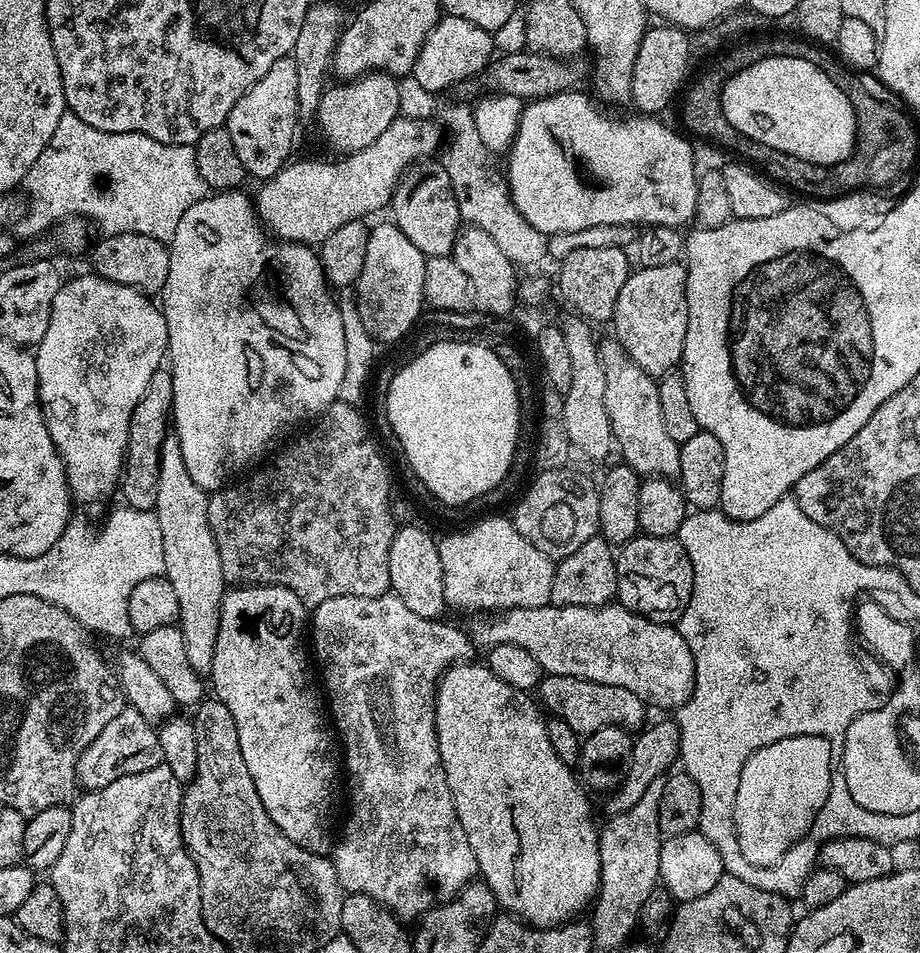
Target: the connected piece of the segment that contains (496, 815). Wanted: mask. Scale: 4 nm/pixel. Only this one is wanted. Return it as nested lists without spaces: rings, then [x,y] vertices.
[[[457,662],[451,665],[436,688],[436,733],[438,750],[442,758],[442,770],[446,774],[450,794],[454,798],[458,822],[462,822],[466,842],[470,842],[470,850],[474,850],[479,875],[494,894],[497,905],[505,913],[519,918],[533,928],[555,928],[575,921],[579,917],[576,915],[595,901],[600,890],[600,834],[598,824],[592,821],[592,804],[588,801],[590,796],[578,779],[577,773],[569,764],[562,762],[558,754],[554,754],[554,746],[550,746],[548,737],[548,726],[545,717],[540,717],[541,709],[537,701],[529,693],[502,682],[502,678],[495,676],[483,663],[476,663]]]

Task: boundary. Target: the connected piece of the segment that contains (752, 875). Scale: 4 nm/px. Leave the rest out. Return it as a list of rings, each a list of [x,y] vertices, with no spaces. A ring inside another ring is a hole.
[[[702,812],[698,831],[714,846],[714,850],[718,850],[718,858],[722,858],[722,866],[727,875],[742,878],[742,882],[750,882],[750,886],[758,886],[758,890],[770,890],[770,894],[785,898],[799,897],[803,893],[806,878],[817,867],[820,846],[826,841],[826,828],[814,826],[814,834],[805,833],[790,846],[776,865],[752,866],[746,862],[746,857],[736,841],[734,812]]]

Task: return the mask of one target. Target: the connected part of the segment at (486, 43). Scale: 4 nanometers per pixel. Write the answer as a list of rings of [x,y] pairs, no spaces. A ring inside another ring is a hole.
[[[441,15],[430,34],[426,34],[426,42],[422,42],[422,50],[410,73],[411,79],[416,79],[417,86],[428,92],[440,92],[443,88],[451,89],[464,80],[479,77],[494,56],[491,35],[493,33],[483,24],[457,16]]]

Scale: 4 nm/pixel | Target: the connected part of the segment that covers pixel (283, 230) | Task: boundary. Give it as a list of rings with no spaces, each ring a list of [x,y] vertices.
[[[401,114],[386,126],[378,139],[366,146],[366,150],[336,158],[333,164],[318,164],[312,160],[285,164],[277,176],[259,185],[260,193],[255,193],[254,207],[267,231],[277,232],[272,234],[281,241],[319,246],[330,233],[338,230],[338,226],[368,218],[371,212],[380,212],[383,208],[385,211],[409,169],[441,151],[440,132],[442,134],[442,128],[436,120],[415,120]]]

